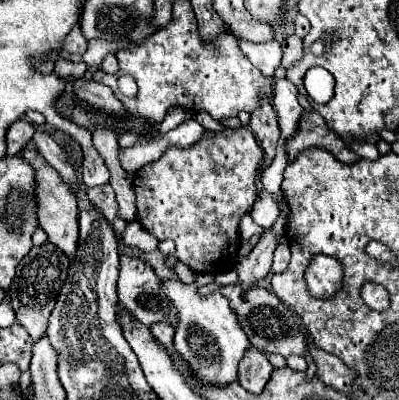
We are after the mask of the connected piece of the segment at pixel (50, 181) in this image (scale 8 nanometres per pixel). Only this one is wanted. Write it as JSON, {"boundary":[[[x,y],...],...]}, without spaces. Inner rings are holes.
{"boundary":[[[31,142],[23,148],[21,156],[35,168],[35,178],[37,178],[35,180],[35,198],[37,198],[37,220],[39,220],[39,226],[49,236],[51,244],[55,244],[69,258],[73,258],[75,250],[77,250],[77,240],[79,240],[79,224],[77,224],[79,208],[77,208],[75,196],[69,192],[69,188],[65,186],[61,176],[57,176],[57,172],[45,162],[45,158],[41,158],[41,154],[33,148]]]}

